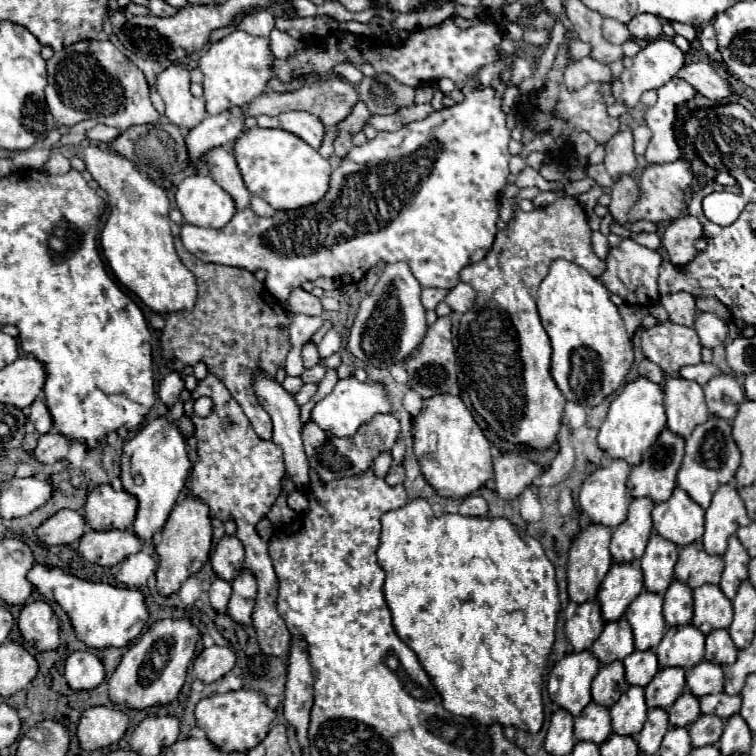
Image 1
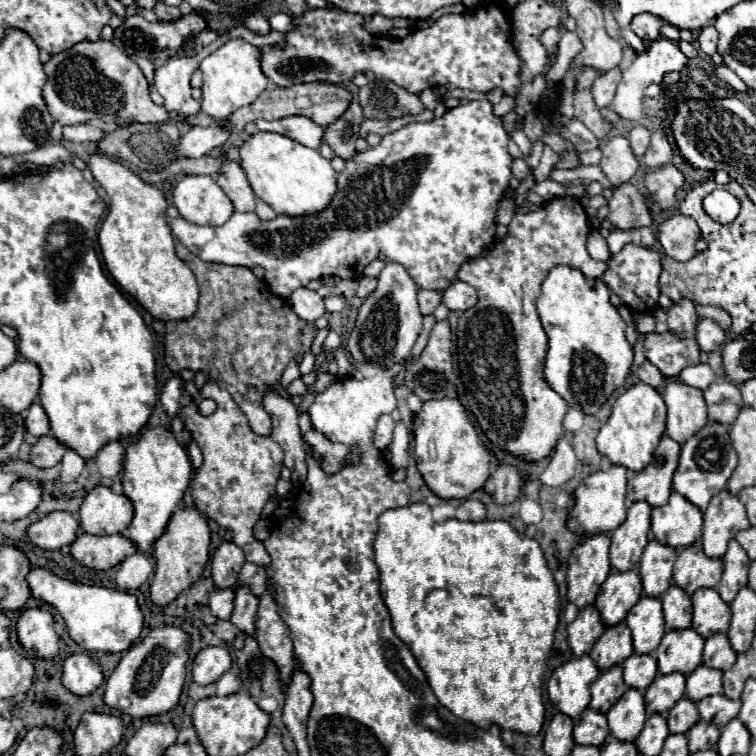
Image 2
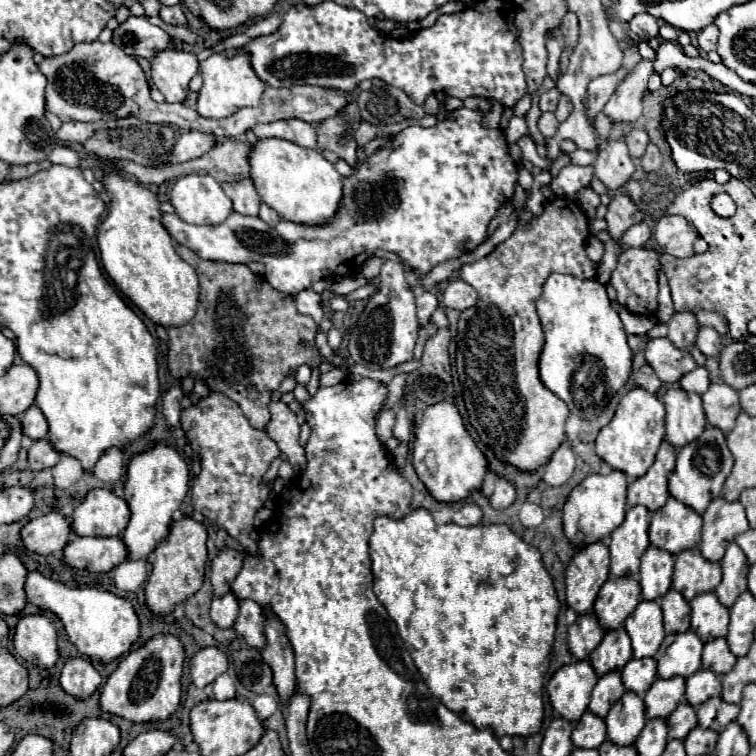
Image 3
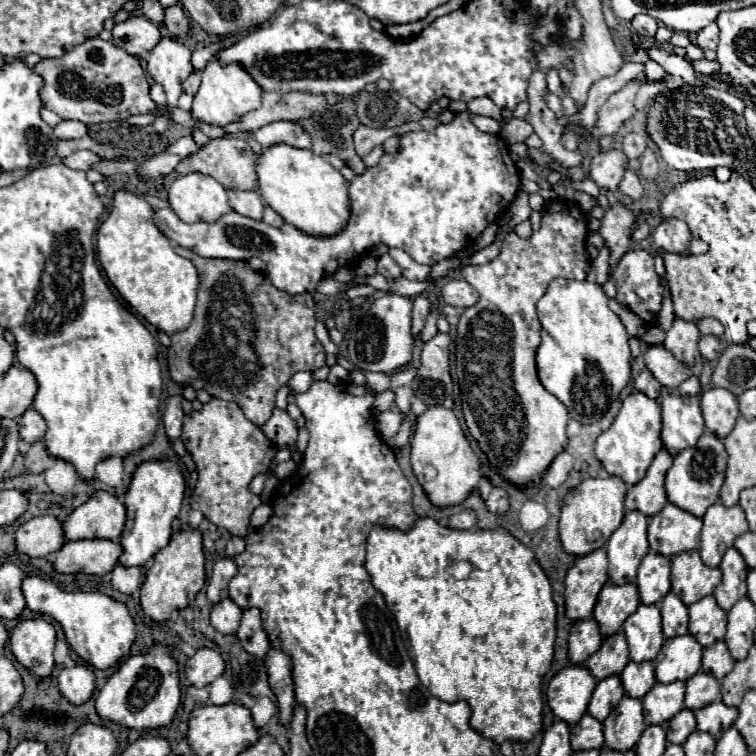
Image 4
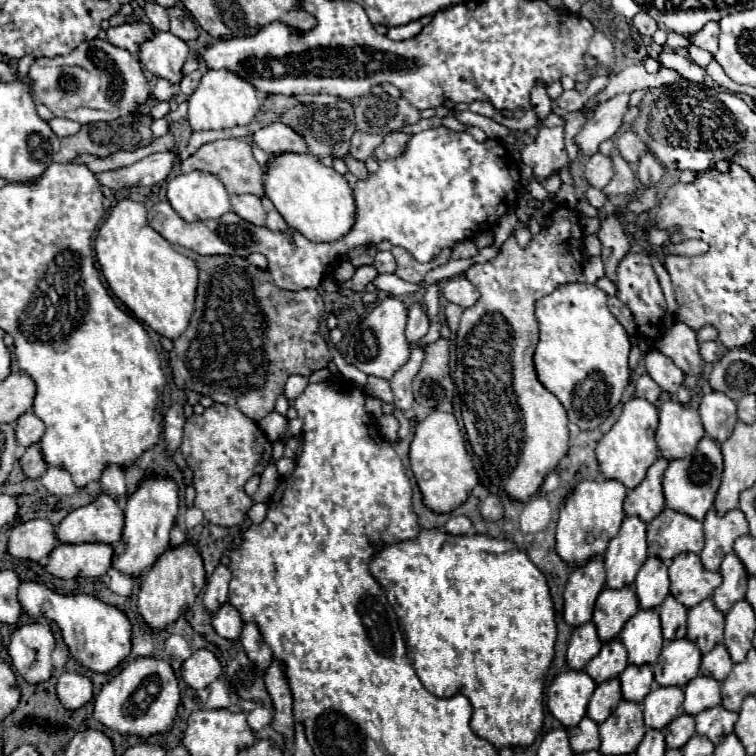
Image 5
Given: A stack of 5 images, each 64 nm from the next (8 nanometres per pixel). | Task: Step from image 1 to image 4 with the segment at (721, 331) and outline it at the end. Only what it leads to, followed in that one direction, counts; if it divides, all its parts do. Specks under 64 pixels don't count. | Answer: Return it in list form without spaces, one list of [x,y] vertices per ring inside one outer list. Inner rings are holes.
[[[702,336],[698,342],[698,348],[700,348],[700,354],[704,356],[704,360],[710,360],[710,362],[716,362],[722,352],[722,344],[714,336]]]

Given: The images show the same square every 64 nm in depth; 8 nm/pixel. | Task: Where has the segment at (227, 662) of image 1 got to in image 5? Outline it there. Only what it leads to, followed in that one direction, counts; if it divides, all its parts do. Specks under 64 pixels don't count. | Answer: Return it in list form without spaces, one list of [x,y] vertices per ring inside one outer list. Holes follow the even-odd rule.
[[[210,650],[194,652],[188,660],[184,660],[180,670],[182,680],[196,690],[206,688],[210,682],[214,682],[220,676],[220,672],[222,672],[222,666]]]

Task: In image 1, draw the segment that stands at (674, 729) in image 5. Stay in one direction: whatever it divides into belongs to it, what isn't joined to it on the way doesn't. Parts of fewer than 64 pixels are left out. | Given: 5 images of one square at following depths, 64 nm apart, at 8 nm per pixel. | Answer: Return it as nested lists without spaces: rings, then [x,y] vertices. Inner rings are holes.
[[[684,692],[666,712],[668,712],[668,718],[670,718],[670,726],[686,728],[686,726],[690,726],[692,722],[698,720],[700,704],[698,704],[696,696],[692,696],[690,692]]]

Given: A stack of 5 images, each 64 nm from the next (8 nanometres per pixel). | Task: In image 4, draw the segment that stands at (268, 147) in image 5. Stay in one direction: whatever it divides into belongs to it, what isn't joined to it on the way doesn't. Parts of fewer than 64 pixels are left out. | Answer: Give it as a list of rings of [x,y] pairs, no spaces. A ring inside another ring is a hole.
[[[272,122],[254,132],[254,138],[258,144],[266,150],[276,144],[288,144],[294,148],[310,148],[312,140],[310,136],[294,122]]]

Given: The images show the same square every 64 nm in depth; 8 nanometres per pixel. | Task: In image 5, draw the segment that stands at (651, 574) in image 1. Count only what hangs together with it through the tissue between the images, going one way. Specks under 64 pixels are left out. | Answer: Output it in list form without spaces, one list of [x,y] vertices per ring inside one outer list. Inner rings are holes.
[[[650,556],[644,566],[640,568],[636,582],[636,596],[640,602],[640,608],[656,608],[664,602],[670,590],[670,580],[668,580],[668,566],[662,560],[656,560]]]

